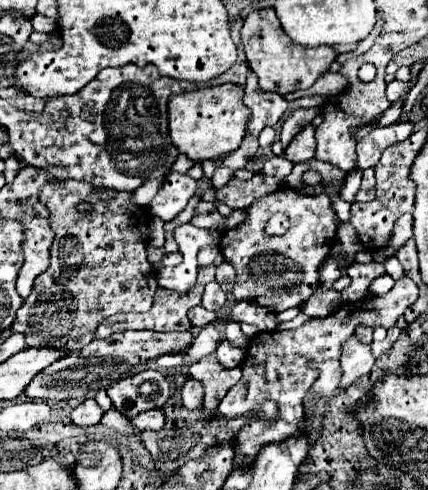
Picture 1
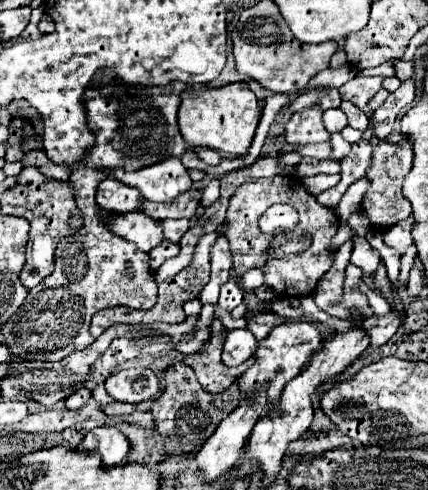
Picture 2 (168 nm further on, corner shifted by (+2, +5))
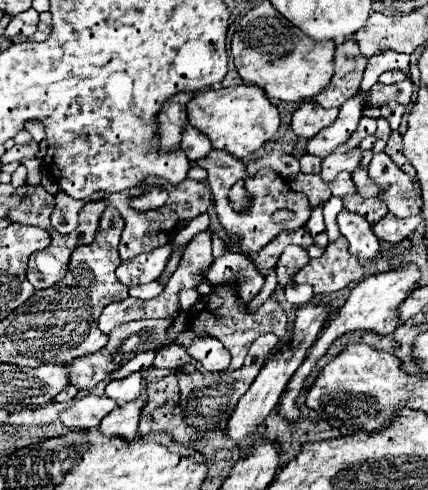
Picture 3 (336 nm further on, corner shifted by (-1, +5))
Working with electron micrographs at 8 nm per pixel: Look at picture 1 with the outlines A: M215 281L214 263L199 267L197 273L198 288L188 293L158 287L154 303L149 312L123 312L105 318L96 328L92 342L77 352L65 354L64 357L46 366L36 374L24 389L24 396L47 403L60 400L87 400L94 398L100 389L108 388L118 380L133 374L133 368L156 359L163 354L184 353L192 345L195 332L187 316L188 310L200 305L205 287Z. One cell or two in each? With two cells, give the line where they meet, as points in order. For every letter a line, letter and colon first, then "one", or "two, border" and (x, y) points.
A: two, border (192, 330), (156, 331), (153, 329), (123, 329), (107, 337), (95, 339)

